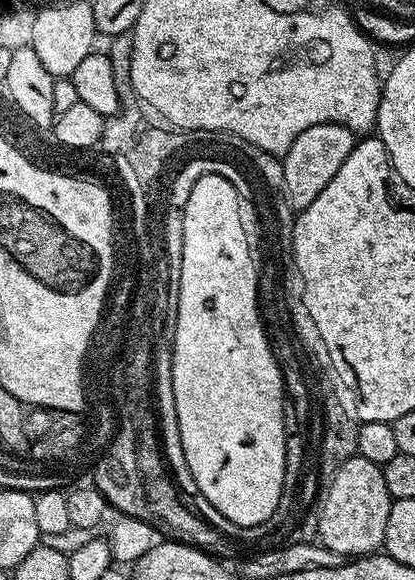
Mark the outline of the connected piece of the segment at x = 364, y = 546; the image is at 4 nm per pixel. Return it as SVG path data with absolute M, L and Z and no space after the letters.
M356 456L336 466L330 478L323 503L317 506L318 541L333 553L345 554L351 560L376 553L385 540L385 523L389 521L389 508L393 501L389 488L385 488L383 467L373 464L373 460Z

